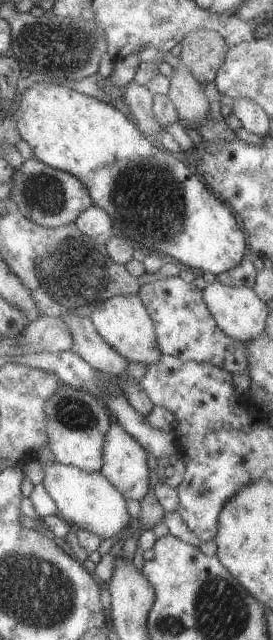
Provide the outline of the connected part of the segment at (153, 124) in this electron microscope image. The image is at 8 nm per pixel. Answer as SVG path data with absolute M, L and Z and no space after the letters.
M132 80L126 87L127 92L123 98L136 118L136 124L146 137L154 140L154 136L162 130L156 115L152 113L155 94L136 80Z

